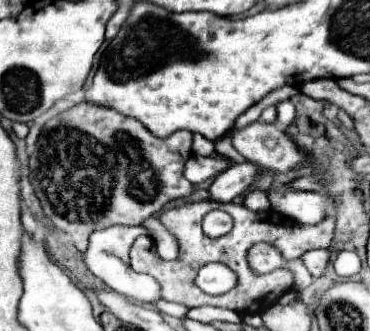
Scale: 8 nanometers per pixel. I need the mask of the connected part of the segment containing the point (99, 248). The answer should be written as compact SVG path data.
M111 226L107 230L97 230L95 234L91 234L89 248L83 254L83 258L85 258L87 268L97 278L101 278L111 290L115 290L115 292L119 292L119 294L123 294L127 298L133 298L133 300L137 300L141 304L151 304L151 302L161 300L159 284L155 282L155 278L151 278L147 274L135 274L129 268L129 249L131 244L135 242L137 236L143 236L143 234L149 236L149 230L143 228L143 226Z

